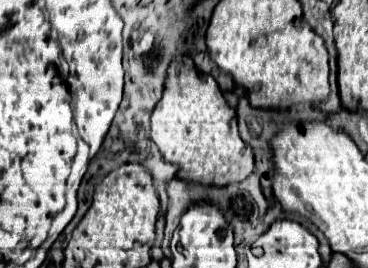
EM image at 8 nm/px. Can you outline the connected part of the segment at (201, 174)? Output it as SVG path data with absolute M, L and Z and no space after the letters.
M180 56L172 62L166 78L166 88L162 100L156 104L151 113L150 140L162 152L162 158L174 166L178 166L176 178L182 182L198 182L202 186L228 186L234 182L242 182L254 170L254 158L248 144L242 142L236 124L236 110L230 108L218 88L218 84L210 84L210 76L198 72L190 56Z

